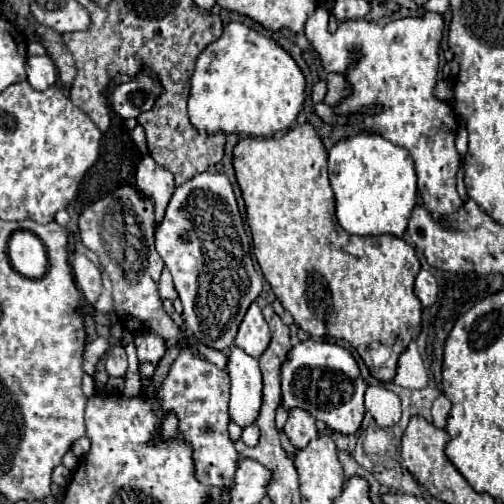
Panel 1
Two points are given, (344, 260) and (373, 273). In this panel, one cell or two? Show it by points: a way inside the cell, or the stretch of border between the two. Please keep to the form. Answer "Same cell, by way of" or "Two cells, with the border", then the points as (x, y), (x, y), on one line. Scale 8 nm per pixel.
Same cell, by way of (359, 266)

